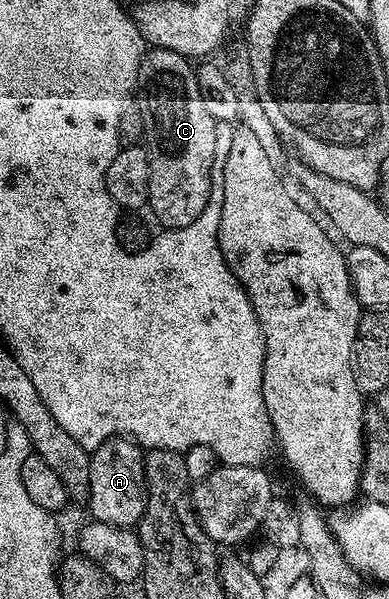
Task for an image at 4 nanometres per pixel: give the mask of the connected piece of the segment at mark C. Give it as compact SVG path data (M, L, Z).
M152 48L138 65L135 95L144 99L144 131L150 162L147 207L164 230L190 226L206 210L214 166L214 134L218 121L206 110L198 90L196 68L174 50Z

